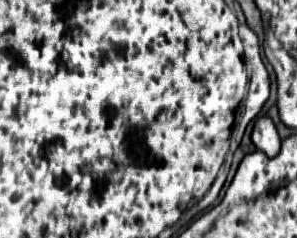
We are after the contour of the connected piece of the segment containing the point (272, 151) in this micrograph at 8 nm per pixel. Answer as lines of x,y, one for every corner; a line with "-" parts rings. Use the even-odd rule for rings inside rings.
260,116
252,130
252,142
258,150
262,150
268,158
274,158
280,152
280,136
276,132
274,122
268,116

